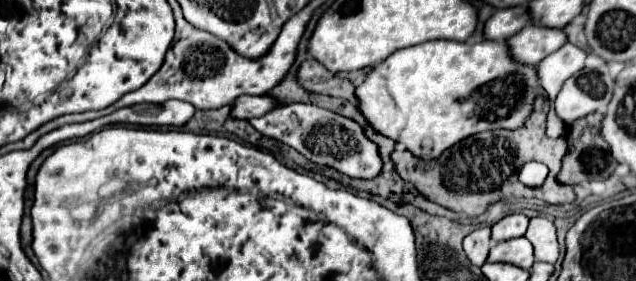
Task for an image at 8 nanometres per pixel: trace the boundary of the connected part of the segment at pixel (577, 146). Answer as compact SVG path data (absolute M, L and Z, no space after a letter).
M592 113L590 117L578 119L570 125L568 131L568 153L562 159L562 169L558 173L558 181L560 183L568 183L568 185L578 185L584 181L592 181L592 179L606 179L610 177L610 173L616 167L616 161L610 155L608 143L602 139L600 135L600 127L602 127L602 113Z

